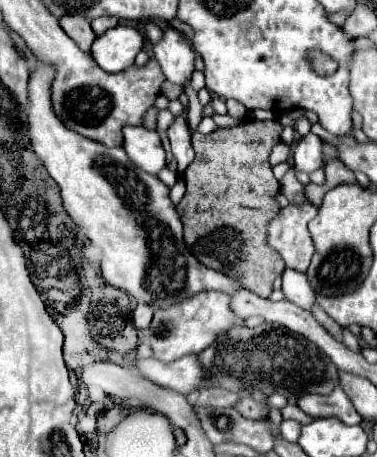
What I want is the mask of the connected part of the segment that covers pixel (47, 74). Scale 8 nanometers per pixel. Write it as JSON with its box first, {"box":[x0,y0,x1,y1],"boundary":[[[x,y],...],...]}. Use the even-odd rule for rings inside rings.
{"box":[28,62,240,306],"boundary":[[[38,62],[34,70],[30,72],[28,80],[28,96],[30,96],[30,108],[28,108],[28,136],[30,144],[36,152],[36,156],[44,162],[48,174],[56,180],[56,184],[62,190],[62,202],[68,216],[74,220],[74,224],[82,226],[88,234],[88,238],[102,250],[102,278],[124,292],[128,292],[136,300],[144,300],[152,306],[172,306],[188,296],[194,296],[196,292],[204,290],[220,290],[226,294],[234,294],[240,286],[236,278],[230,278],[218,270],[212,270],[204,264],[200,264],[196,258],[192,258],[186,250],[186,244],[182,240],[182,224],[178,218],[178,212],[174,204],[168,198],[168,188],[156,178],[148,176],[144,170],[136,168],[122,146],[108,148],[96,140],[90,140],[82,134],[72,132],[64,126],[64,122],[56,116],[52,108],[50,88],[52,80],[56,76],[56,68],[52,64]]]}

